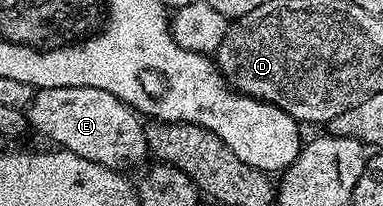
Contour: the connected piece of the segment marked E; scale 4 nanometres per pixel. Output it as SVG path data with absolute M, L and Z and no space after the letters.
M100 87L37 90L30 98L25 115L29 128L54 141L50 143L109 169L126 171L129 165L138 165L148 157L143 118L116 95L100 91Z

